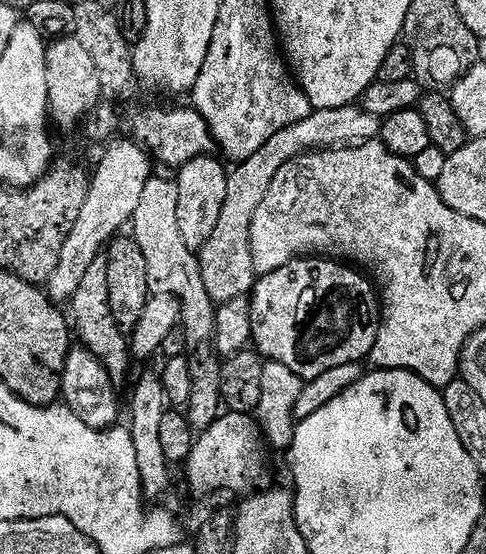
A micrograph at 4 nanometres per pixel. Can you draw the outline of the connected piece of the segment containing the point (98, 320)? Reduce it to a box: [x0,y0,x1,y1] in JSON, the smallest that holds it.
[67,252,129,388]

